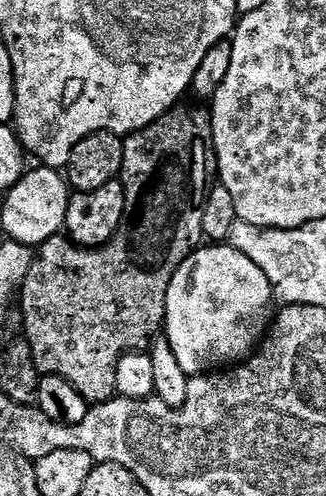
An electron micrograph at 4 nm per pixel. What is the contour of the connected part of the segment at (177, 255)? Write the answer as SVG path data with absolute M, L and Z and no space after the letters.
M175 108L173 110L169 110L164 116L160 116L156 119L152 124L148 124L142 130L137 130L136 133L129 135L123 141L123 164L120 175L120 181L122 187L124 188L124 216L122 217L122 223L120 224L120 228L118 231L111 236L108 242L105 242L103 246L97 248L72 248L72 243L69 237L66 236L57 236L52 237L42 245L37 247L34 263L32 264L32 268L28 268L28 276L26 279L22 281L20 287L20 302L22 298L22 330L24 333L24 340L26 343L30 345L32 360L34 361L35 368L38 369L38 373L42 376L49 376L52 378L63 378L64 380L68 380L68 384L72 384L72 388L76 388L76 392L80 392L80 396L83 400L88 404L97 404L99 402L108 402L111 398L115 397L116 391L114 389L114 365L121 360L126 354L136 354L139 352L149 351L152 343L163 333L164 330L164 319L166 316L166 297L168 296L168 288L172 284L172 276L176 276L176 272L178 271L178 266L180 264L184 264L184 260L188 260L188 256L193 254L195 250L199 249L203 245L204 237L202 234L201 228L201 220L204 219L204 210L203 207L207 203L208 199L208 189L206 190L206 158L208 162L208 155L212 150L212 139L210 136L210 123L208 121L207 115L205 113L197 114L194 110L182 110L183 108Z

